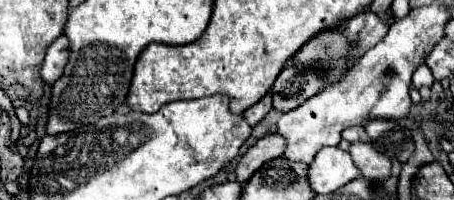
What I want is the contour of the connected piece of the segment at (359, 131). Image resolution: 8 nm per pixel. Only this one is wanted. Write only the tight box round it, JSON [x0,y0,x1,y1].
[343,126,369,142]

